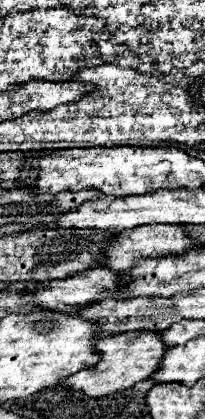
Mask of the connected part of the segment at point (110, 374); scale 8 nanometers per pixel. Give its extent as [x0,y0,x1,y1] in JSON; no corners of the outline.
[62,332,168,398]

